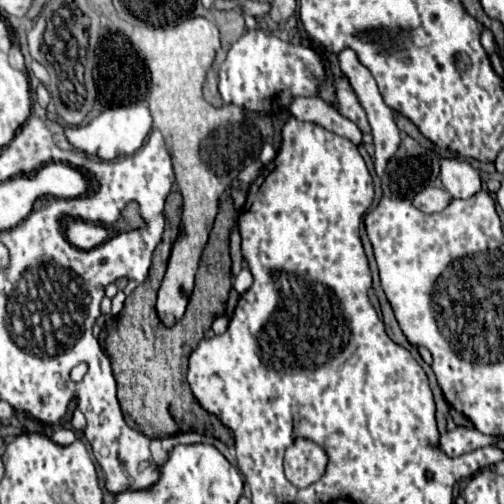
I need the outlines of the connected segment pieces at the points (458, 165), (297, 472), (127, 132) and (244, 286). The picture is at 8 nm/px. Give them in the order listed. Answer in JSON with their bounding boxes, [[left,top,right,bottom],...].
[[440,158,482,198],[283,438,328,488],[64,100,152,160],[234,268,252,294]]

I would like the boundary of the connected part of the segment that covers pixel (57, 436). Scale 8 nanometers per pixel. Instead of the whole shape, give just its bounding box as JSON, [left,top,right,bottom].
[52,428,76,446]

